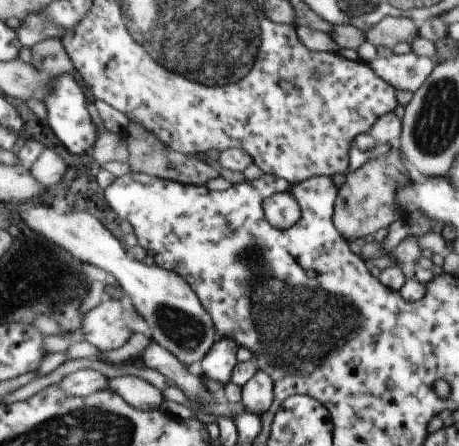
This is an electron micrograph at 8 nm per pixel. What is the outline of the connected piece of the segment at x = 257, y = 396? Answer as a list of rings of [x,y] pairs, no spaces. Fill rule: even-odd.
[[[262,371],[256,373],[241,387],[241,403],[244,411],[252,415],[262,415],[273,400],[270,377]]]

